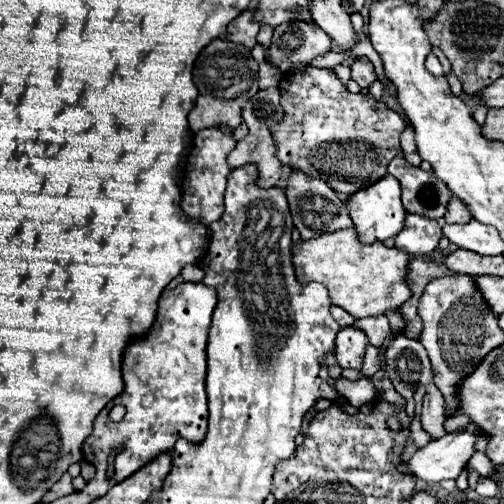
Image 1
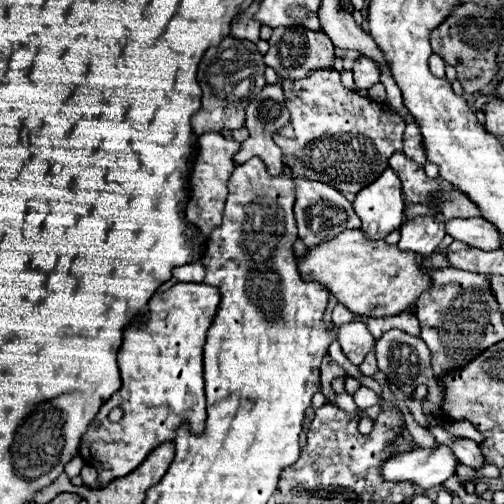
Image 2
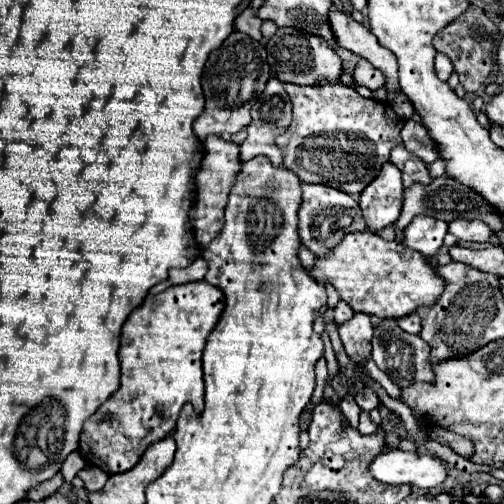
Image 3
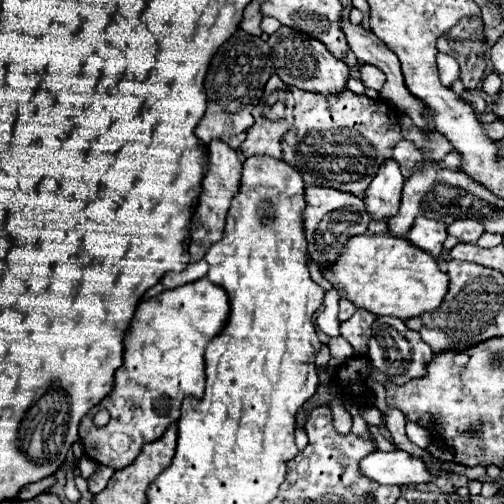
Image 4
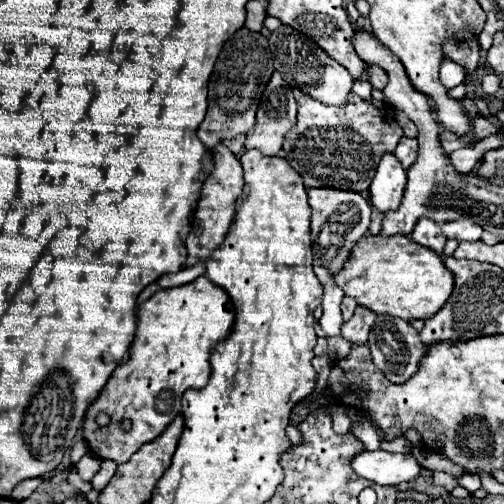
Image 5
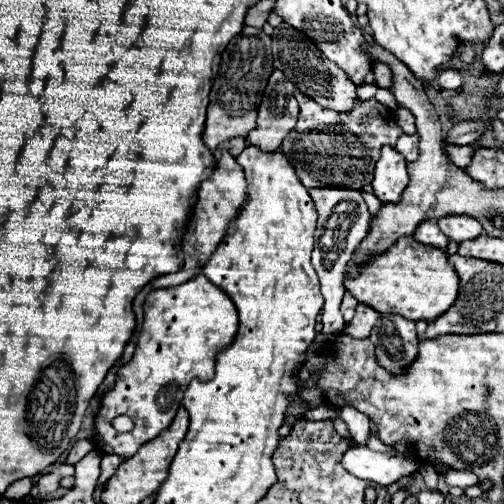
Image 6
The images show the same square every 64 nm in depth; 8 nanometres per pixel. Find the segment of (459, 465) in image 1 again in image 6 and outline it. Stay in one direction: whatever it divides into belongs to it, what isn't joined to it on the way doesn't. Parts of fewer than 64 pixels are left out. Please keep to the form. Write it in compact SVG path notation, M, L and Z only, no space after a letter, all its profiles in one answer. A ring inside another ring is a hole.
M352 444L344 454L342 454L342 466L354 474L356 478L376 482L380 486L390 486L400 476L414 474L418 470L418 460L408 456L390 456L382 452L374 452L368 446Z

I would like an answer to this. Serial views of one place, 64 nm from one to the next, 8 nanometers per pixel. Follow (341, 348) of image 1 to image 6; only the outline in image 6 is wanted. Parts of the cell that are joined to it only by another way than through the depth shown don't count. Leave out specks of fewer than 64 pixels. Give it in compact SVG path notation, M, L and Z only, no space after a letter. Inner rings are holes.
M358 304L356 316L344 328L344 332L350 334L350 336L354 336L354 338L368 338L370 336L370 330L374 328L374 324L376 324L378 318L380 318L380 314L374 308L370 308L366 304Z

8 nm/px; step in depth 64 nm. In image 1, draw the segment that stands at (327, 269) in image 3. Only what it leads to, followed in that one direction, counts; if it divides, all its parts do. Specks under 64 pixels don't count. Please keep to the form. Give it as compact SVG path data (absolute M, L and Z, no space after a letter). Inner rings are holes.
M352 228L328 232L316 240L292 246L294 268L300 282L320 282L328 288L330 300L342 306L356 318L380 316L400 306L412 296L408 284L410 256L398 248L388 248L382 242L362 244Z

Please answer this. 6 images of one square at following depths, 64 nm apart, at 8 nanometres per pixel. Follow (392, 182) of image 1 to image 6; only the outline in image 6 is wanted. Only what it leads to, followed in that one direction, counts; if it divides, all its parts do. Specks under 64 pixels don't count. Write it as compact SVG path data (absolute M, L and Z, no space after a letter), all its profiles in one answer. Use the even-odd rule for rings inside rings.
M384 146L374 170L372 188L380 202L396 202L408 184L406 160L392 146Z

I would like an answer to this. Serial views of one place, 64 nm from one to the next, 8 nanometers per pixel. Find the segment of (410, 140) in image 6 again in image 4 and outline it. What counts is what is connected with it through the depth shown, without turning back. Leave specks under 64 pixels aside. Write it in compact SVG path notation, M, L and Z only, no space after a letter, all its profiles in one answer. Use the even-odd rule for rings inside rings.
M402 140L396 144L392 158L400 164L402 174L408 178L420 164L422 164L422 152L416 148L414 142L410 140Z

